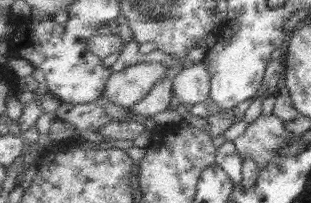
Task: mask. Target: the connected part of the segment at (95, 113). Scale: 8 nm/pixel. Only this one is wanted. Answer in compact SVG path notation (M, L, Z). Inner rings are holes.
M100 100L84 104L62 102L57 117L80 131L84 131L84 129L98 131L101 127L114 121L106 115Z

